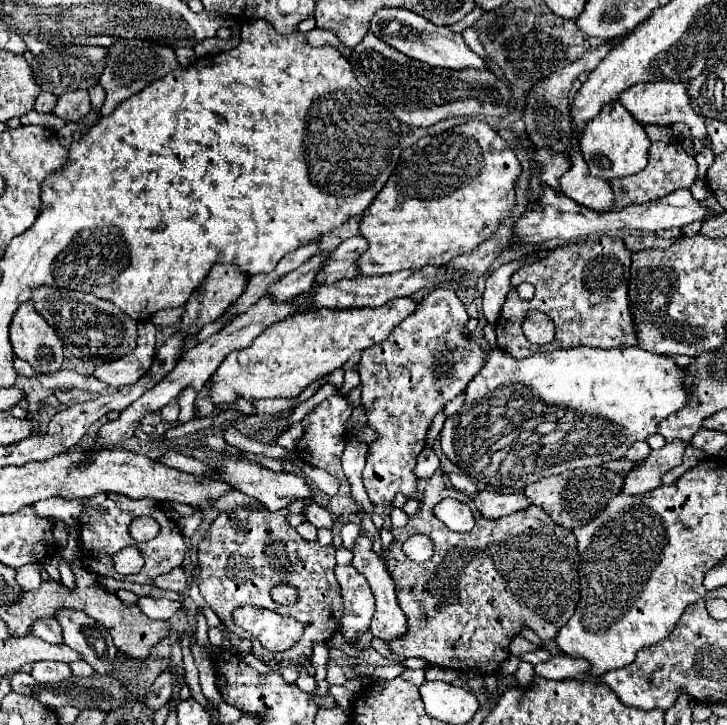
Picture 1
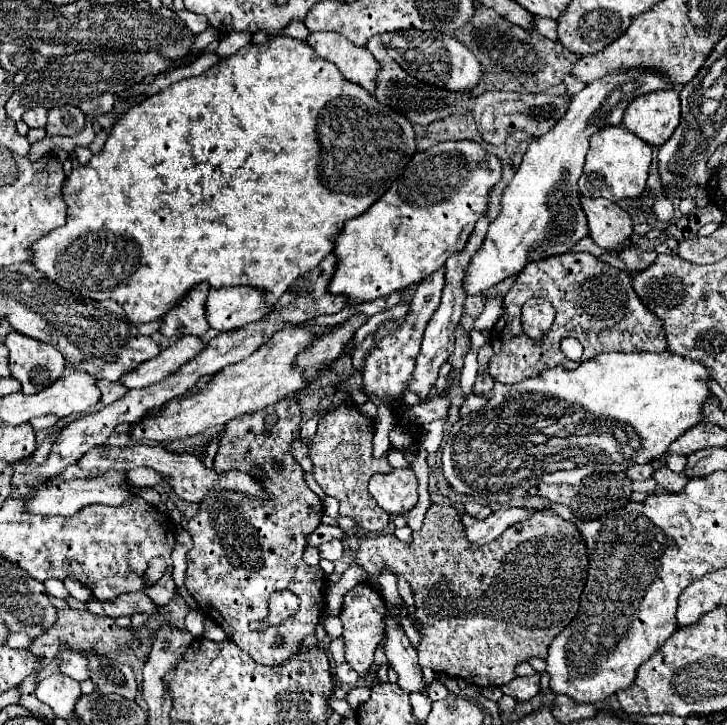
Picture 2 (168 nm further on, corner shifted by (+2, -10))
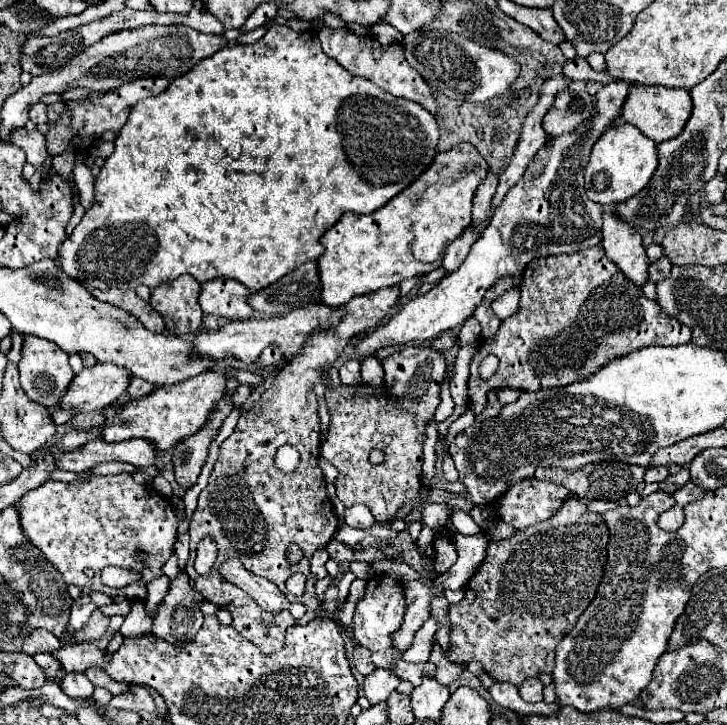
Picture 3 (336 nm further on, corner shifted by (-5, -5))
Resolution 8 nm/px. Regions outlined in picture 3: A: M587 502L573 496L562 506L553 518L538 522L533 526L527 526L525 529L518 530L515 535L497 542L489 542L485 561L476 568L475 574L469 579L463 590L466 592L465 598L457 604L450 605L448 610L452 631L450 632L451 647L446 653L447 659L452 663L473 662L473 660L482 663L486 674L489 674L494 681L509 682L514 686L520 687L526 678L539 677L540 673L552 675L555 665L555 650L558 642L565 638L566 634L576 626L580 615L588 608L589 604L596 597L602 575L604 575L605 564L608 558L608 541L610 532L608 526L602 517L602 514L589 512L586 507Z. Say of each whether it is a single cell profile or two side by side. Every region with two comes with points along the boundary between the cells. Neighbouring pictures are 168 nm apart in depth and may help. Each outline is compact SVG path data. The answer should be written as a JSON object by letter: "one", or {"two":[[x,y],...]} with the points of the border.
{"A":"one"}

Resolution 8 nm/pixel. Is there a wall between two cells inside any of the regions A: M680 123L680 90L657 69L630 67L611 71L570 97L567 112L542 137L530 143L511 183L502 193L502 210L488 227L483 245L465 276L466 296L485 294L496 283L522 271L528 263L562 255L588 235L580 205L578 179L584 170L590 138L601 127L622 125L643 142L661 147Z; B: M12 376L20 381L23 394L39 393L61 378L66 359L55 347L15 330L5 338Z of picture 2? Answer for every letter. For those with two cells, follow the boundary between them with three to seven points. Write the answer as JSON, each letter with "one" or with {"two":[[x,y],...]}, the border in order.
{"A":{"two":[[674,87],[654,90],[637,96],[624,110],[621,123]]},"B":"one"}

